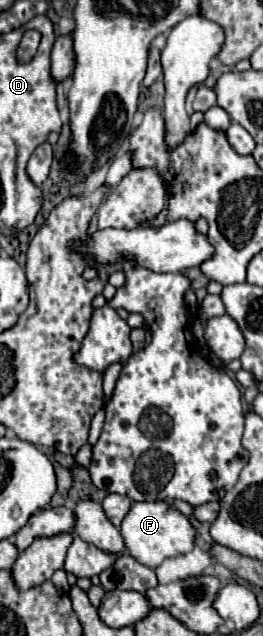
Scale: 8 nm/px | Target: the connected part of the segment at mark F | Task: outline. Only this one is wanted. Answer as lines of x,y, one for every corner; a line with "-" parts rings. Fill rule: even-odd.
164,501
154,503
134,503
128,511
126,519
120,525
120,533
124,537
128,553
146,567
158,567
164,559
184,555
194,547
194,527
190,525
188,517
174,511

